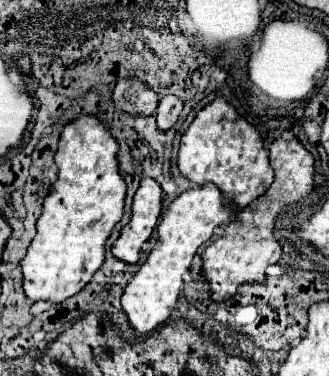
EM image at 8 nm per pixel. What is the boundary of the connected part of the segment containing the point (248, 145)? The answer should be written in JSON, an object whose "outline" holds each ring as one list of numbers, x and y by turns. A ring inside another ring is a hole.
{"outline":[[217,97,205,105,205,109,197,113,189,129,183,133,177,163,179,171,197,185,207,181,215,183,227,199,233,199,235,209,241,209,263,195,275,177,261,133,243,117,239,117,235,107,223,97]]}

